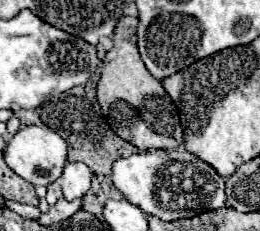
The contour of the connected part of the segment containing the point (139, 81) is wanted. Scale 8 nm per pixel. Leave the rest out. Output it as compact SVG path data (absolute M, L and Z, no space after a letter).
M121 16L113 34L113 48L105 54L103 64L101 64L101 76L97 82L97 100L101 106L101 112L105 114L111 130L121 136L123 140L127 140L129 144L133 144L139 150L151 150L151 148L163 148L163 150L171 150L171 148L179 148L183 144L183 130L179 124L179 112L177 106L173 104L173 100L169 98L169 94L165 92L165 88L161 86L159 80L155 80L147 68L143 68L143 60L139 56L137 50L137 18L131 16Z

